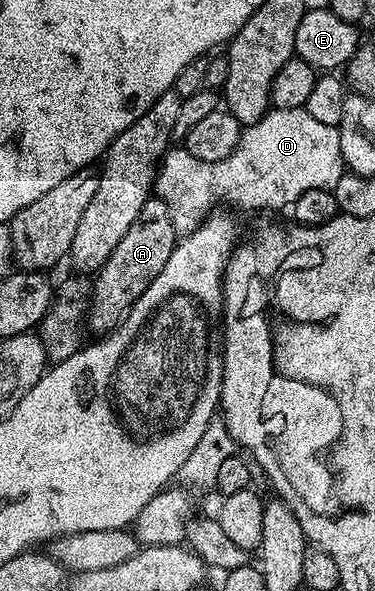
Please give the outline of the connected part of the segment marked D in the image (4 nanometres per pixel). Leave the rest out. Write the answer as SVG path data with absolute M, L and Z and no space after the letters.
M306 107L271 108L263 113L256 124L248 124L242 129L236 148L220 161L202 161L183 146L172 147L159 165L154 191L158 199L169 206L173 230L176 237L182 238L197 230L197 226L201 226L212 211L222 205L219 204L222 200L227 204L240 204L243 208L283 208L286 204L288 207L294 205L295 200L305 194L305 190L334 190L344 171L338 128L317 122L317 118L313 118Z

